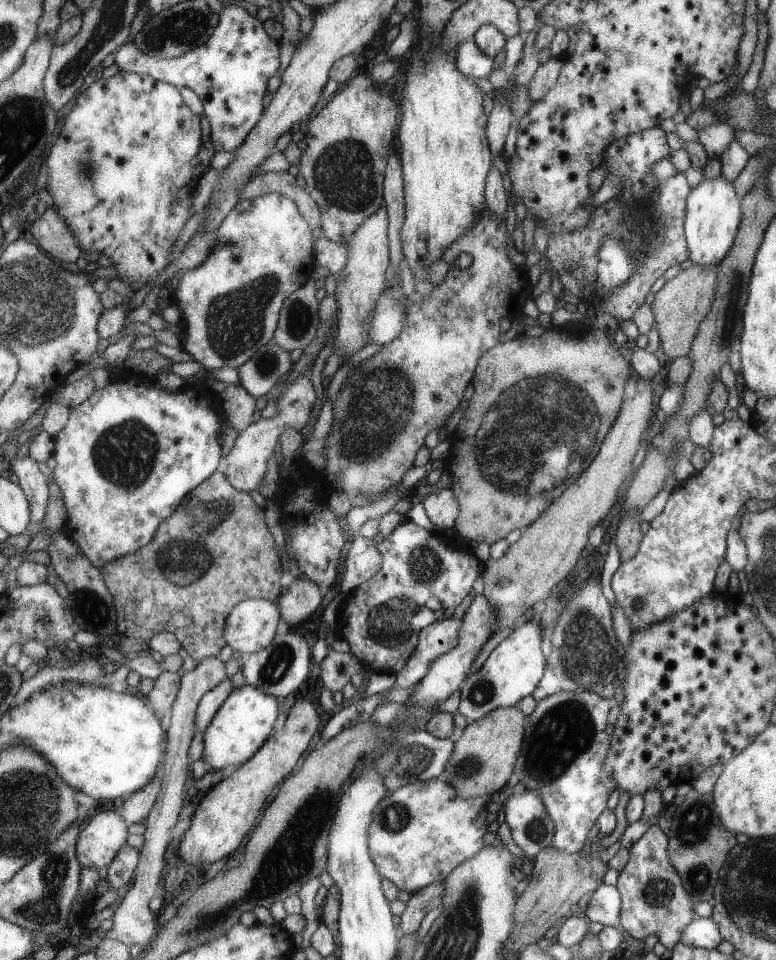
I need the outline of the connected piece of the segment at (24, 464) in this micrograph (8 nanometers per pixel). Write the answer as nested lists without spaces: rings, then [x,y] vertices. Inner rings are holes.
[[[25,457],[22,460],[14,460],[11,468],[18,476],[18,482],[26,491],[30,500],[31,522],[43,522],[47,513],[50,501],[50,486],[47,484],[45,474],[39,470],[39,464],[33,458]]]

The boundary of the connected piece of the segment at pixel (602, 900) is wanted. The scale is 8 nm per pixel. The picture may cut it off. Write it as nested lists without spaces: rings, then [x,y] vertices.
[[[601,883],[592,893],[584,916],[589,922],[599,922],[604,927],[620,929],[621,895],[615,885]]]

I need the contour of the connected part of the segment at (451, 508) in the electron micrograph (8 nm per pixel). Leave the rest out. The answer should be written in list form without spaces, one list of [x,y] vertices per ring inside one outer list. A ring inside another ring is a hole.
[[[441,489],[421,501],[427,518],[439,529],[453,526],[458,517],[458,502],[451,489]]]

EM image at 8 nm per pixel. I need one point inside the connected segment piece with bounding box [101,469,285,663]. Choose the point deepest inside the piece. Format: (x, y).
(216, 551)

